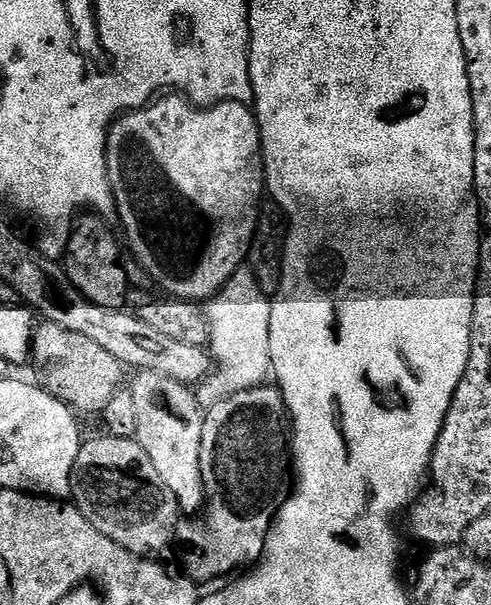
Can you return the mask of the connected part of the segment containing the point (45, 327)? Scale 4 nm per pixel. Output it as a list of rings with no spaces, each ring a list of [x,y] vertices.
[[[45,321],[35,327],[30,366],[36,369],[35,381],[44,387],[44,391],[62,400],[81,415],[103,415],[114,392],[122,389],[123,382],[120,381],[126,374],[125,367],[121,366],[118,360],[114,360],[110,352],[105,352],[95,340],[90,340],[78,332],[70,332],[70,328],[61,328],[59,324]]]

